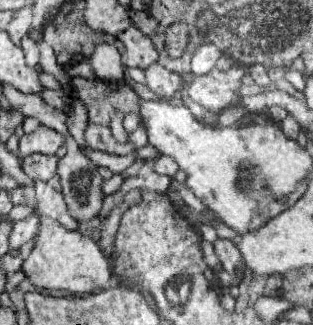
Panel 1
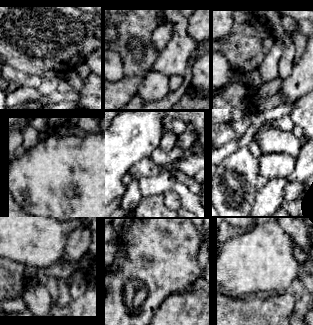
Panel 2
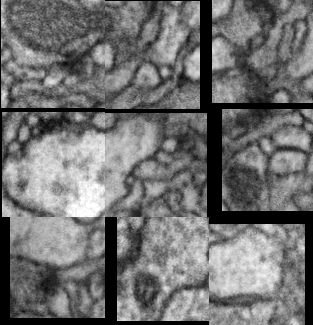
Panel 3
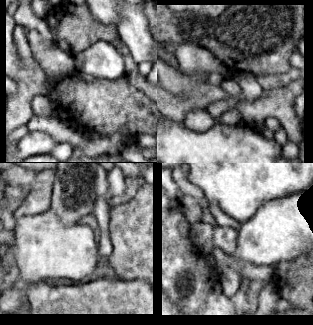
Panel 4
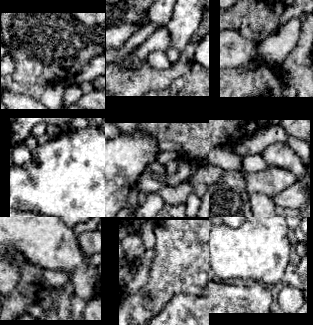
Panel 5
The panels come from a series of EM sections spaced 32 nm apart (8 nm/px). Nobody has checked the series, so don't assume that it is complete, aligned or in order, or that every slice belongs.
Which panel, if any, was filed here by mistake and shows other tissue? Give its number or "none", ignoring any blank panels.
none

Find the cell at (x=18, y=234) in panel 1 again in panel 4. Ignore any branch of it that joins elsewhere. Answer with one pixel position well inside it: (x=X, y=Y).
(x=37, y=201)

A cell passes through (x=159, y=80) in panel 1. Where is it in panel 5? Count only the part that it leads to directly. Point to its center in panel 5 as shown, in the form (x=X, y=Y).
(x=159, y=60)

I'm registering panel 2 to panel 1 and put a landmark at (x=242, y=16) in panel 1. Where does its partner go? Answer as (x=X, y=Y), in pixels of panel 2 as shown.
(x=66, y=23)

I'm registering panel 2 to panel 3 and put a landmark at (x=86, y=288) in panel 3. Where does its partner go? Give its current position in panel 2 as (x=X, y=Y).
(x=67, y=286)

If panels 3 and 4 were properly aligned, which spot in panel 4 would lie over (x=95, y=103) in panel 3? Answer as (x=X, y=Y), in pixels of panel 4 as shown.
(x=208, y=109)

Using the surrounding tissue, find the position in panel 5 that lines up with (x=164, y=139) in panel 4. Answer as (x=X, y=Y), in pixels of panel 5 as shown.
(x=138, y=148)

